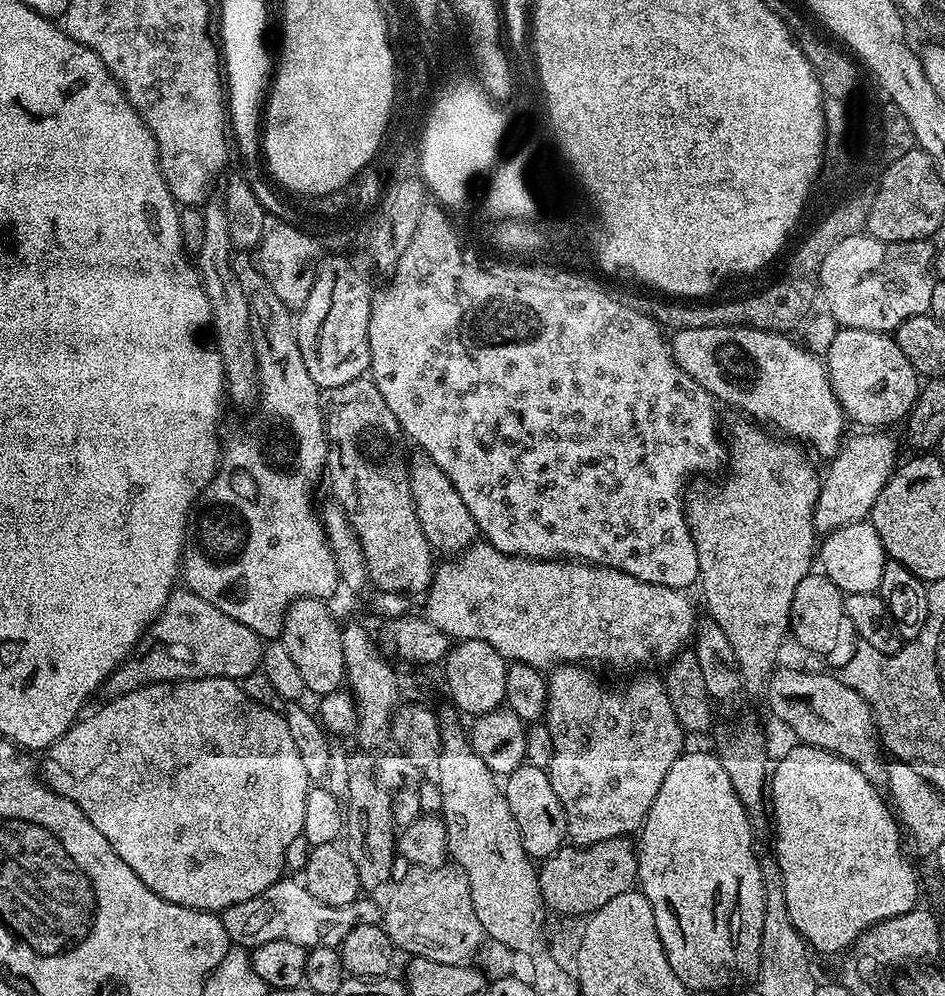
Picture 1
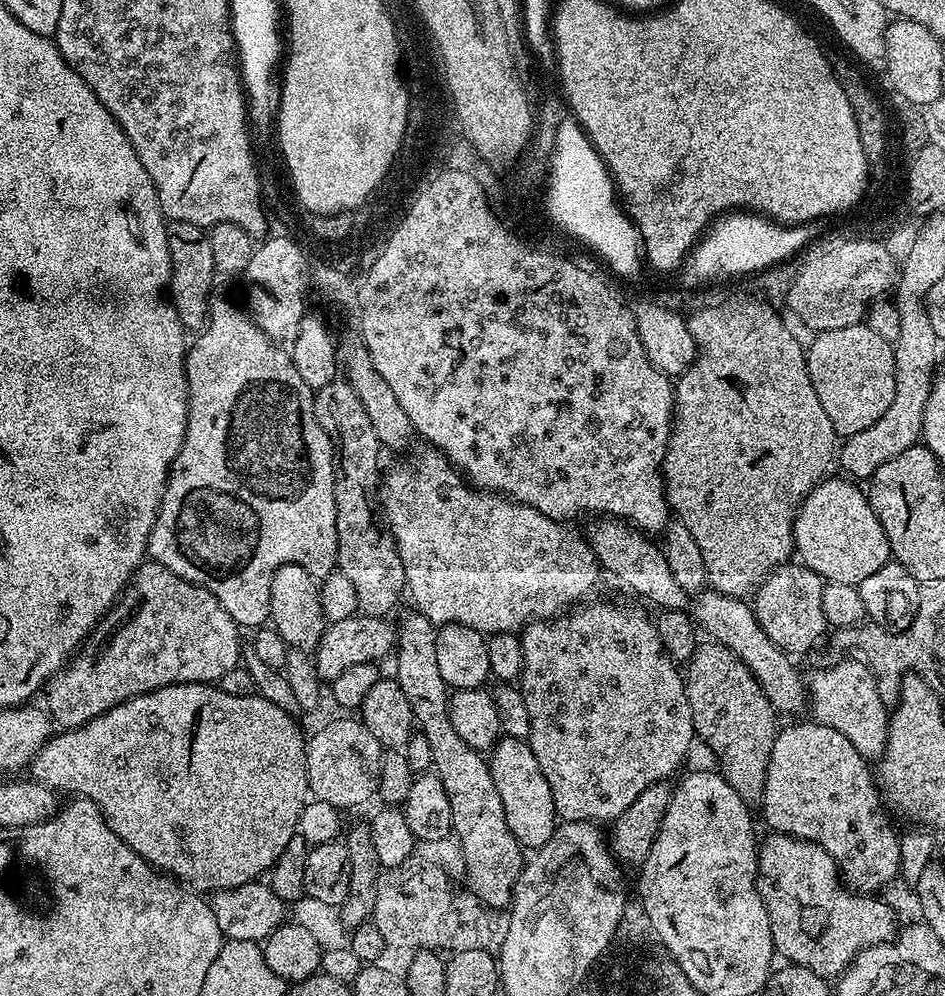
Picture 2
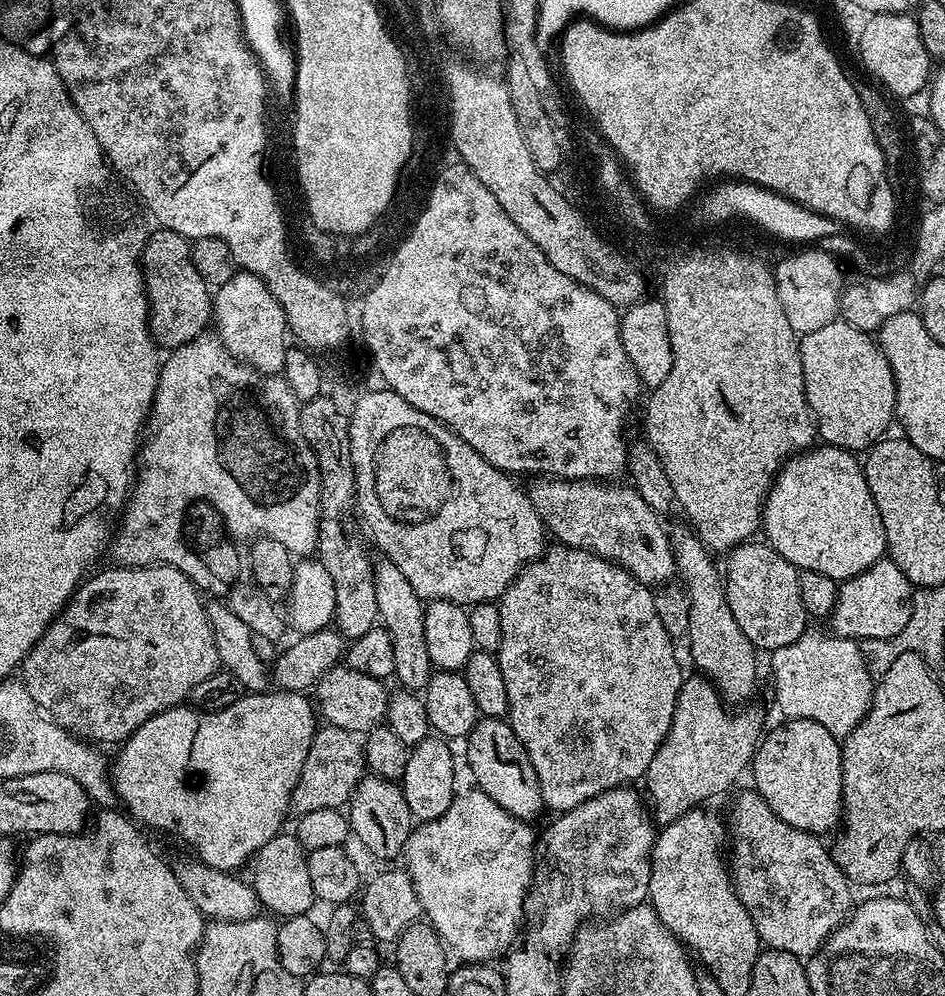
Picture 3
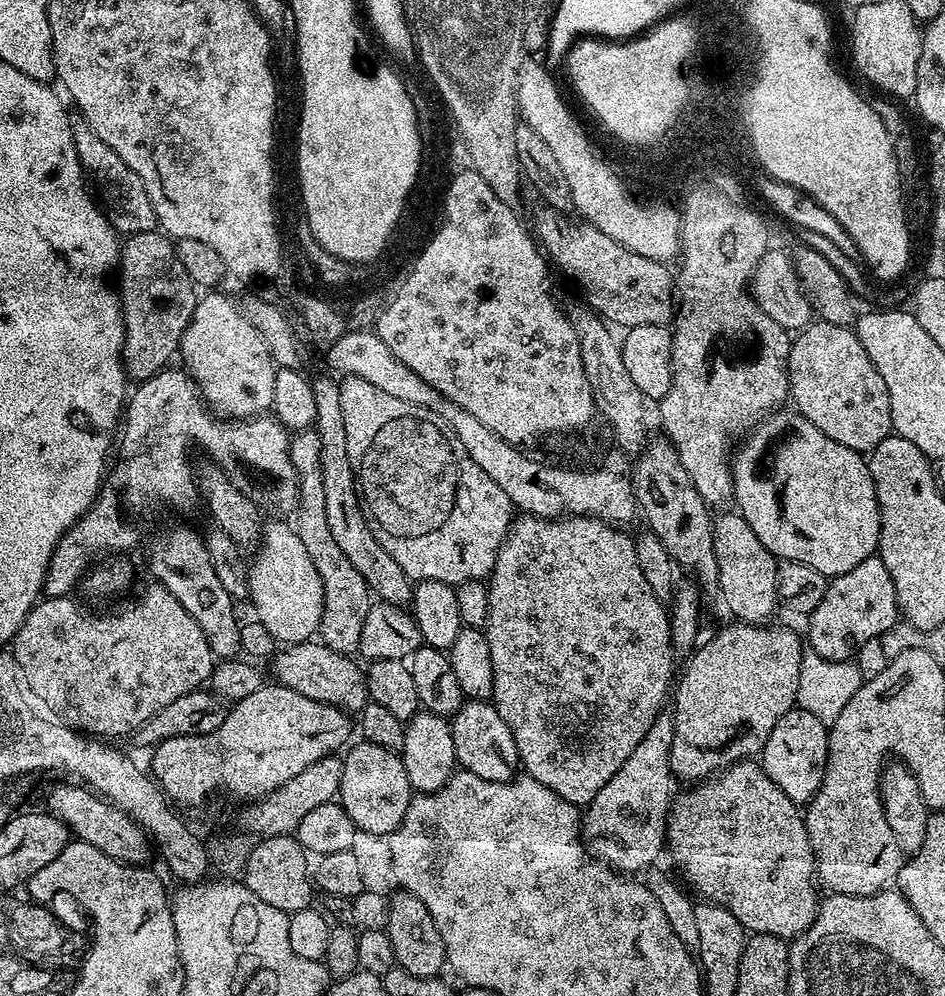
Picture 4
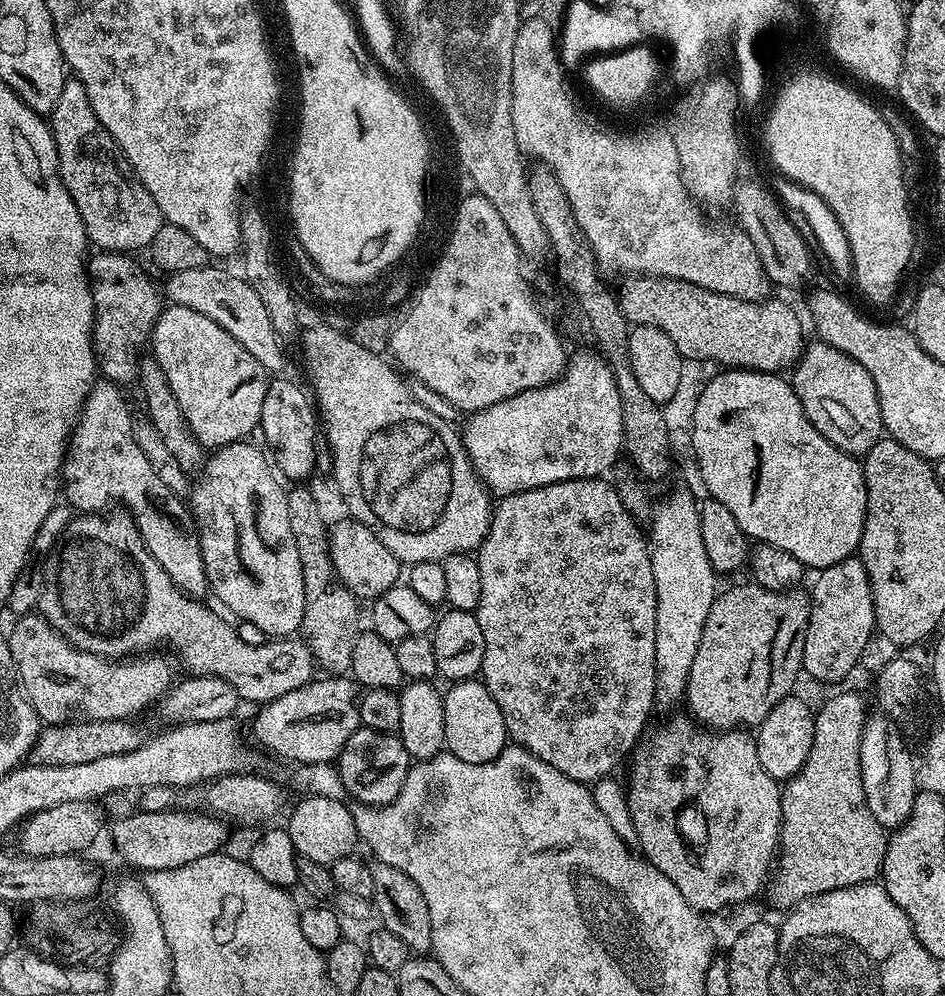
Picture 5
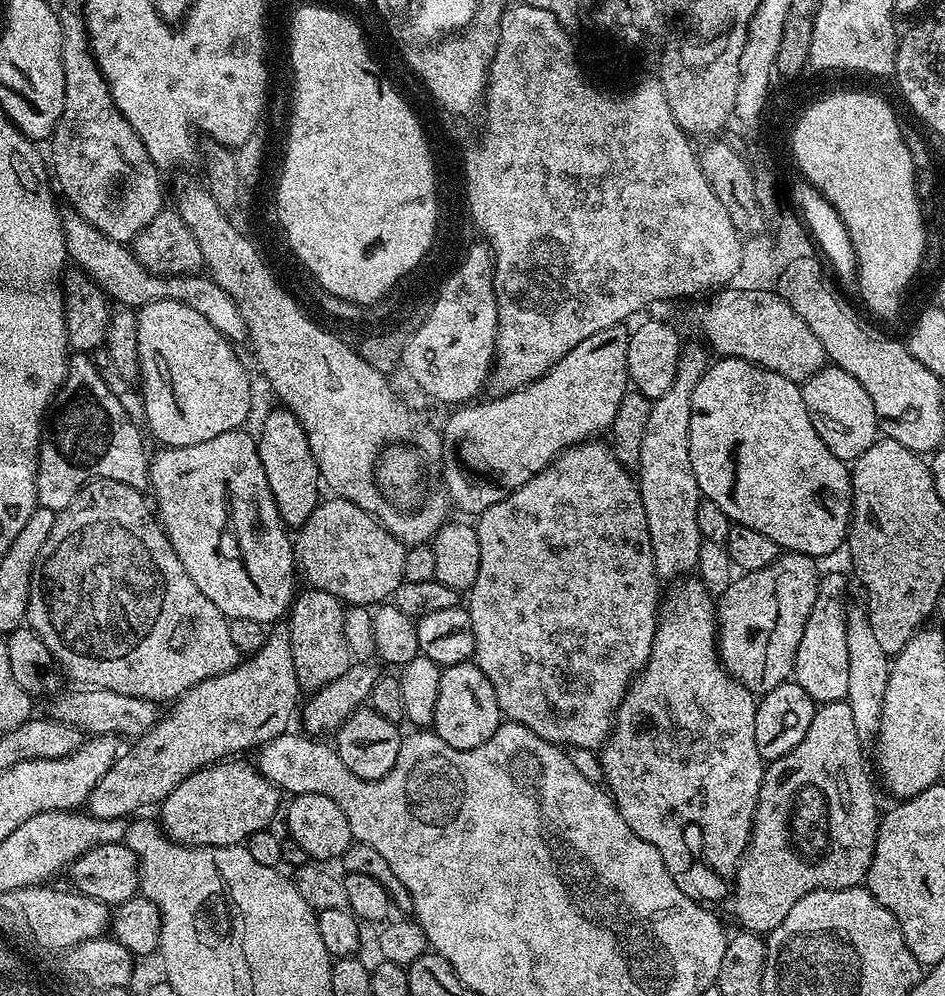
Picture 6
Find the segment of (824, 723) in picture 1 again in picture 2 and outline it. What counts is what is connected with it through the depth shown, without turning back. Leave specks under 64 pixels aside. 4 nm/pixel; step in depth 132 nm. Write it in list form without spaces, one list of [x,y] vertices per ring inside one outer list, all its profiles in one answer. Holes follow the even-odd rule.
[[[715,590],[705,591],[697,597],[697,604],[690,608],[690,615],[701,629],[704,628],[709,632],[711,639],[715,643],[722,644],[729,648],[742,663],[754,674],[754,678],[762,686],[762,690],[766,694],[766,698],[770,698],[773,708],[777,713],[784,712],[800,712],[806,708],[806,680],[800,677],[798,669],[792,665],[793,657],[789,653],[783,652],[778,646],[774,646],[774,642],[770,642],[770,638],[766,638],[766,630],[762,630],[762,626],[758,626],[758,618],[756,617],[753,605],[747,599],[738,596],[724,596],[721,592]]]

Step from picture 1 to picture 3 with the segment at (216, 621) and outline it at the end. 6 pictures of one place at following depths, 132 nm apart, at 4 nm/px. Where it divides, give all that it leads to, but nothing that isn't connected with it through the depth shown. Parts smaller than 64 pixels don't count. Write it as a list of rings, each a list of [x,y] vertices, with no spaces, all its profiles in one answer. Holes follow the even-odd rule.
[[[149,564],[147,568],[111,567],[105,572],[98,573],[97,576],[89,575],[81,583],[67,606],[58,613],[51,626],[42,634],[40,641],[28,651],[28,656],[22,665],[22,673],[24,672],[22,683],[26,686],[30,698],[34,698],[37,706],[44,709],[55,724],[59,724],[60,727],[85,742],[116,746],[132,736],[134,730],[138,730],[138,726],[142,726],[142,722],[146,722],[154,713],[165,712],[167,708],[183,705],[191,697],[194,686],[198,686],[198,682],[206,682],[206,678],[221,671],[221,667],[206,600],[203,600],[205,597],[202,595],[201,589],[192,583],[191,578],[182,570],[172,568],[168,564]]]

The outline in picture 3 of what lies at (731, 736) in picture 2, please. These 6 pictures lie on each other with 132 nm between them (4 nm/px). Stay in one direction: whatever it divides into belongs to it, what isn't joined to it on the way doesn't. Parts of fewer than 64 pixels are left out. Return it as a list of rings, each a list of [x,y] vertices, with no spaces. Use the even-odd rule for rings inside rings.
[[[691,527],[672,528],[670,539],[678,580],[690,601],[690,626],[686,643],[696,663],[695,671],[711,682],[725,705],[744,704],[756,692],[758,650],[750,638],[742,634],[742,626],[734,622],[734,614],[730,614],[724,593],[724,577],[718,564],[716,568],[717,557],[696,537]]]

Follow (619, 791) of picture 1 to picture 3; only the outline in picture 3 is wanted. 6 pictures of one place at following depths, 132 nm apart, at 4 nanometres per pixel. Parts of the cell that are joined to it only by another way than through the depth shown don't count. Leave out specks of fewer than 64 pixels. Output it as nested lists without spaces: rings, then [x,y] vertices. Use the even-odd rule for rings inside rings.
[[[567,546],[549,547],[543,556],[532,560],[516,575],[516,580],[504,591],[498,603],[502,614],[502,646],[498,659],[502,666],[502,678],[506,678],[506,694],[510,697],[510,706],[506,717],[508,725],[518,734],[518,742],[526,750],[530,758],[530,766],[534,766],[534,774],[538,774],[538,786],[544,799],[545,809],[552,814],[569,812],[574,806],[582,806],[590,798],[611,788],[622,788],[631,785],[647,773],[654,754],[662,746],[672,726],[674,708],[678,702],[680,688],[686,679],[680,673],[680,660],[672,649],[674,637],[662,626],[662,618],[658,618],[658,610],[654,610],[654,592],[649,585],[643,584],[631,575],[627,569],[612,563],[584,548]]]

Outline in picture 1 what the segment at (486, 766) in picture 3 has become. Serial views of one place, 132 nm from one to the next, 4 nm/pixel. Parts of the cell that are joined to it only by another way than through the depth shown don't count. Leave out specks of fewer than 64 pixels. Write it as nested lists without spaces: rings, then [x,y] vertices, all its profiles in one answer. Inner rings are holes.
[[[522,763],[506,777],[502,787],[510,806],[510,814],[514,814],[514,822],[518,822],[522,846],[533,861],[543,862],[558,849],[565,847],[568,835],[566,814],[562,810],[562,802],[558,802],[558,794],[554,794],[554,786],[550,786],[550,778],[545,769]]]

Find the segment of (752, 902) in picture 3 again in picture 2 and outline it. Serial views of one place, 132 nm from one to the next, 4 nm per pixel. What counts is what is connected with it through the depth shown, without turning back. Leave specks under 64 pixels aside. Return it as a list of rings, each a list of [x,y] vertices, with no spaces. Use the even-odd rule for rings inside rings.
[[[772,832],[761,839],[756,853],[756,888],[764,899],[770,918],[772,947],[785,956],[788,964],[801,964],[814,970],[814,974],[825,978],[839,977],[842,962],[853,960],[862,949],[870,944],[883,944],[893,939],[898,932],[896,916],[884,900],[876,900],[875,895],[861,894],[849,890],[843,879],[836,860],[809,840],[800,840],[797,836],[788,836],[784,832]]]

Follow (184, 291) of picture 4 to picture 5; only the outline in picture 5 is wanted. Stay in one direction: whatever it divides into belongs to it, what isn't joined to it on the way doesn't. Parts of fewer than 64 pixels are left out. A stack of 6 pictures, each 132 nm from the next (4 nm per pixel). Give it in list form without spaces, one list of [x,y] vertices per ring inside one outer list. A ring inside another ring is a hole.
[[[101,251],[95,253],[96,256],[92,259],[92,257],[87,261],[86,267],[89,274],[89,284],[91,286],[91,296],[92,301],[95,304],[95,318],[93,320],[92,327],[92,340],[93,340],[93,348],[96,351],[97,357],[100,359],[100,366],[103,372],[103,375],[107,377],[107,379],[111,380],[113,383],[117,383],[121,386],[126,386],[128,382],[132,381],[132,383],[137,379],[138,371],[139,371],[139,358],[140,354],[137,354],[136,350],[138,346],[144,345],[144,347],[149,343],[151,339],[151,334],[153,330],[153,326],[156,325],[158,317],[160,317],[160,313],[162,313],[164,309],[164,298],[159,288],[158,284],[154,284],[151,278],[136,264],[135,258],[133,255],[129,253],[120,253],[120,252],[111,252],[111,251]]]

